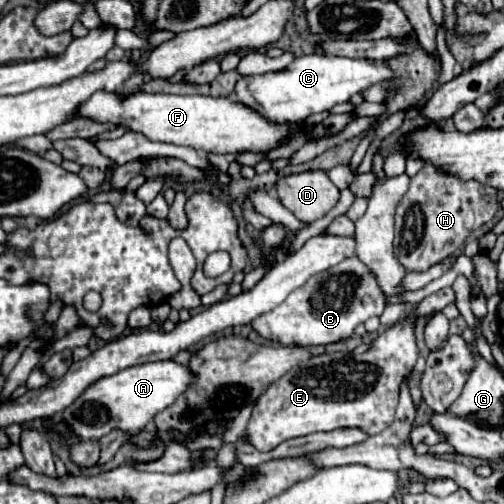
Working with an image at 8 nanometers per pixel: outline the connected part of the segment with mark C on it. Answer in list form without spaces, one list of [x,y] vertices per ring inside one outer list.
[[[302,55],[282,71],[242,77],[232,97],[236,97],[236,101],[244,101],[244,105],[252,105],[256,113],[264,113],[264,117],[272,117],[272,121],[302,121],[312,113],[332,109],[336,103],[346,103],[354,93],[390,77],[392,71],[384,65],[384,61]]]

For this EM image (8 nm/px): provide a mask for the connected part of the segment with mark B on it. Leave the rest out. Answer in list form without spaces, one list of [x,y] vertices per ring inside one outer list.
[[[348,257],[324,273],[312,275],[300,289],[294,289],[284,303],[270,313],[256,317],[250,325],[266,341],[298,347],[324,347],[346,341],[354,329],[370,317],[380,317],[388,297],[380,289],[376,275],[358,259]]]

